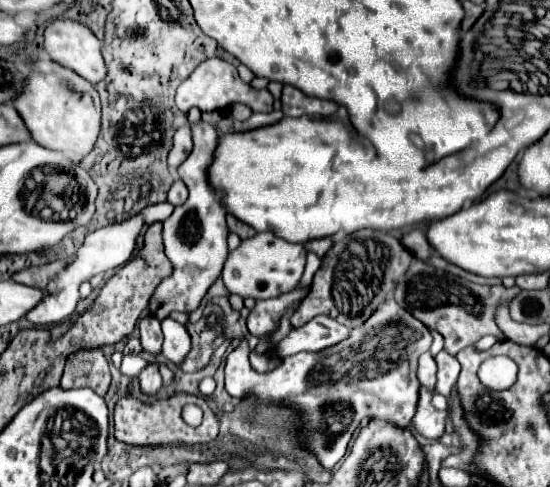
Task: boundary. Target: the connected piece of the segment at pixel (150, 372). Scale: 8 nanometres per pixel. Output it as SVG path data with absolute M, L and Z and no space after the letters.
M149 365L141 371L139 387L141 387L141 393L145 393L145 395L157 395L159 393L163 383L161 383L161 375L159 375L157 365Z

